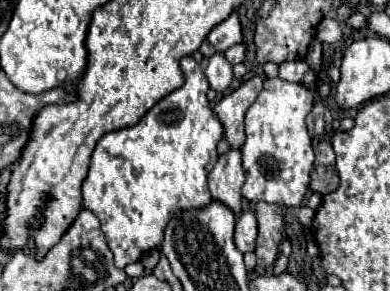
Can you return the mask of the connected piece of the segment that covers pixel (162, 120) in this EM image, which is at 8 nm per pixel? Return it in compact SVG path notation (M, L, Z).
M188 55L180 61L180 67L186 79L180 89L160 99L136 125L106 133L98 141L92 153L88 177L82 183L82 207L90 209L100 219L106 243L114 253L116 265L122 269L138 261L146 251L160 247L164 227L176 211L196 209L212 201L206 177L218 161L216 147L224 135L224 127L208 105L206 93L210 85L200 63L196 63L194 57Z

